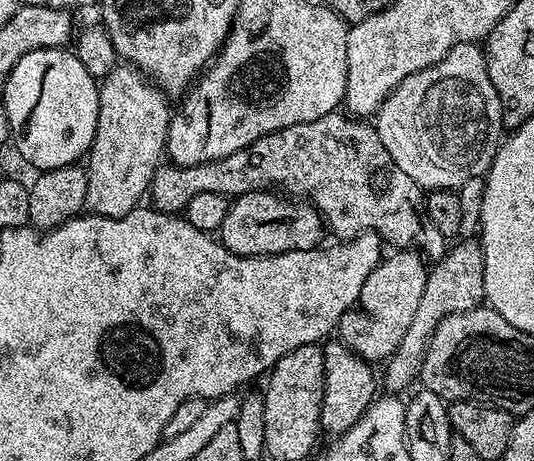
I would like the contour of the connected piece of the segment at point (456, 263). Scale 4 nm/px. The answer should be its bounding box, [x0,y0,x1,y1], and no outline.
[381,238,486,395]

